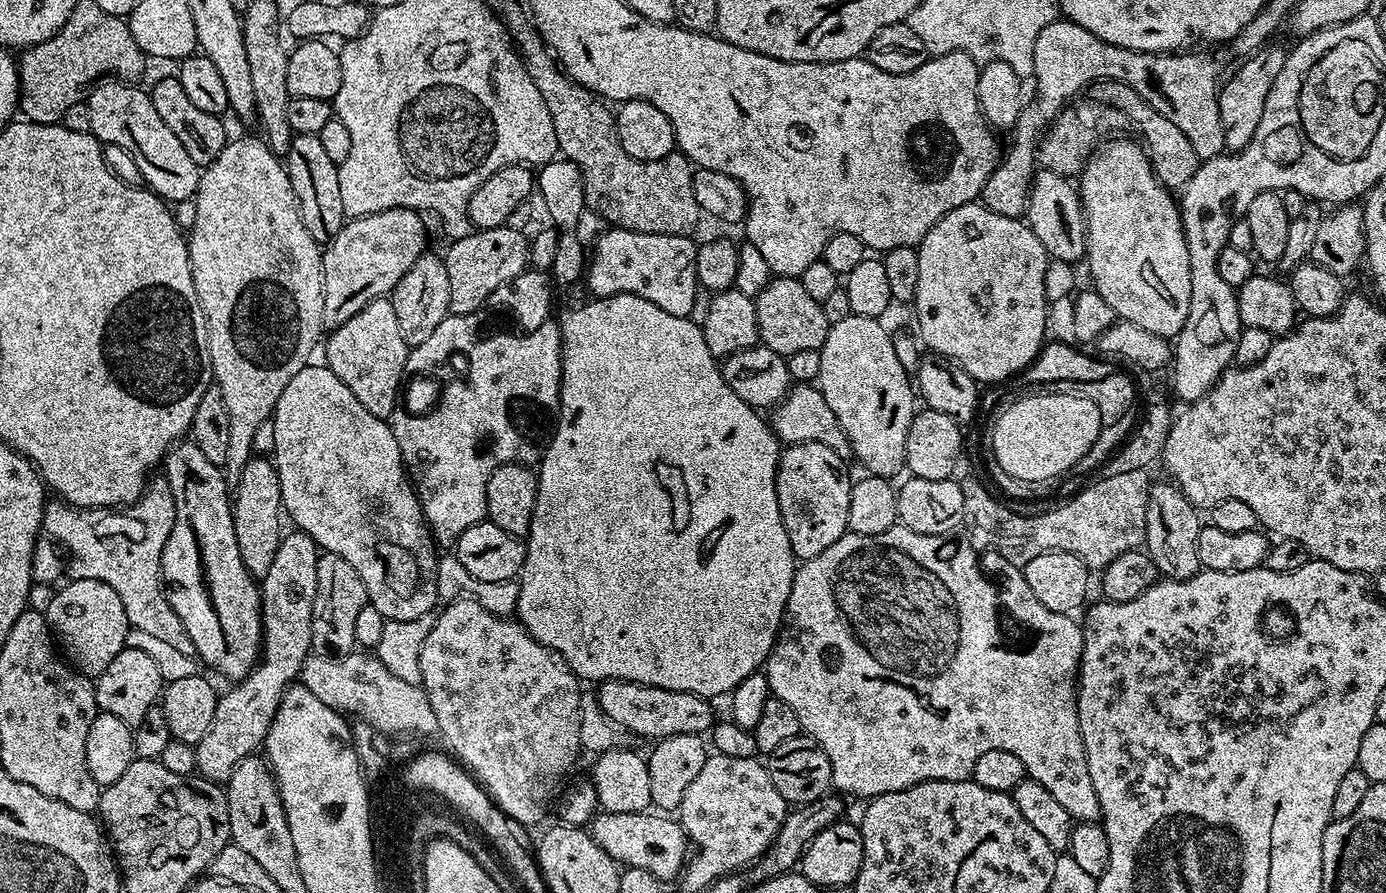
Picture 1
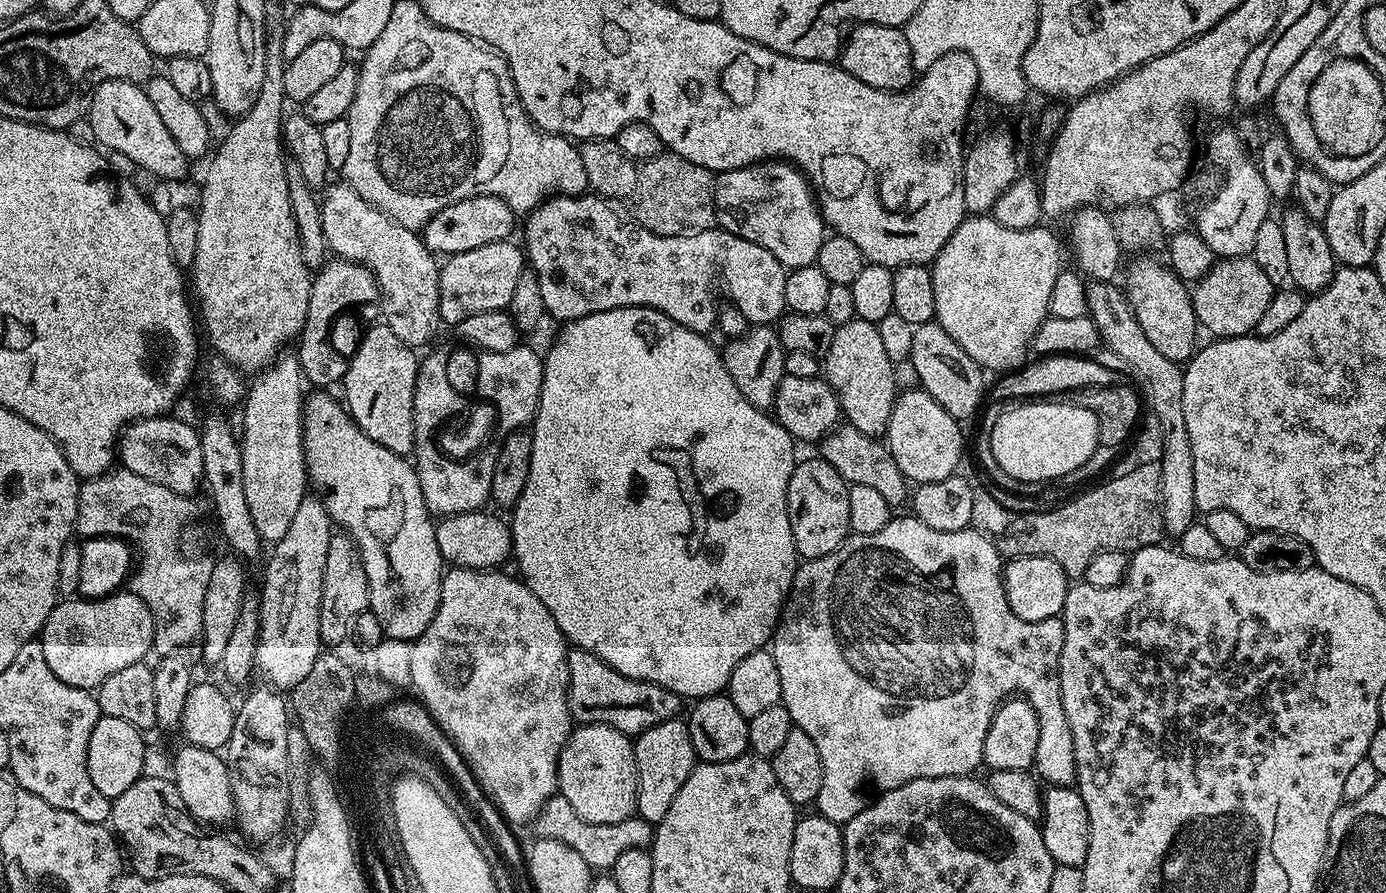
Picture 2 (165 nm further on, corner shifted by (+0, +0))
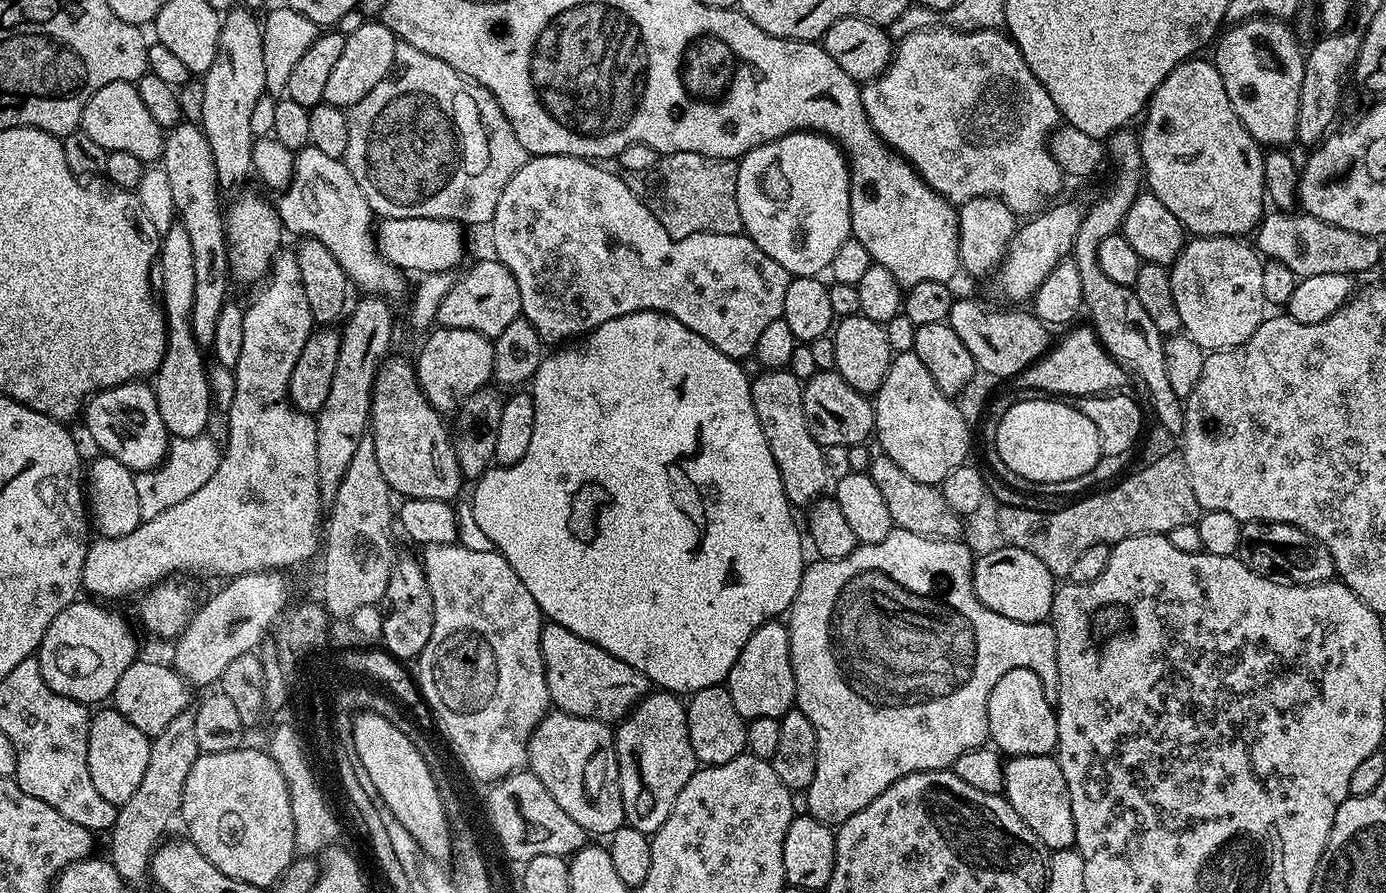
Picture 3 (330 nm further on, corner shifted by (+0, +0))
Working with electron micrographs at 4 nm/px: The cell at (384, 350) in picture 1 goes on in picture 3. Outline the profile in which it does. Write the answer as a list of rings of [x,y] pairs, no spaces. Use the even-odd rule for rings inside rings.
[[[385,359],[380,365],[372,387],[370,435],[374,442],[374,455],[378,458],[378,467],[382,469],[382,478],[386,478],[389,489],[400,498],[455,501],[455,496],[460,492],[462,473],[456,451],[452,449],[449,429],[448,432],[444,429],[444,424],[440,421],[443,420],[441,413],[432,407],[432,403],[420,389],[420,384],[416,381],[415,367],[409,361],[407,364],[404,360],[392,359]]]

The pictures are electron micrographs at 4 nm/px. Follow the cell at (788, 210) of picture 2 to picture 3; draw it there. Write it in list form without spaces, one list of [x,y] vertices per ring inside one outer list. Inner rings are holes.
[[[801,130],[752,148],[739,157],[738,163],[738,214],[742,214],[744,232],[790,276],[821,275],[833,260],[838,246],[852,235],[850,165],[844,149],[829,136]]]

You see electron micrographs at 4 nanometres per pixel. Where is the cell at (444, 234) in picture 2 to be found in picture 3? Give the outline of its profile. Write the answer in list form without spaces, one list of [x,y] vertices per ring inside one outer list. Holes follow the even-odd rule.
[[[384,218],[374,228],[376,251],[387,264],[393,264],[405,274],[452,272],[464,256],[463,230],[461,221],[451,218]]]

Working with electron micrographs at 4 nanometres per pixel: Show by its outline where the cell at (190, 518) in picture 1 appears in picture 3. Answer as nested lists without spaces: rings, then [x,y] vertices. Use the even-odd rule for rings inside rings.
[[[148,382],[119,384],[102,388],[87,397],[82,409],[84,428],[88,436],[100,447],[103,455],[122,462],[134,474],[150,472],[164,463],[168,455],[170,435],[159,414],[153,385]]]

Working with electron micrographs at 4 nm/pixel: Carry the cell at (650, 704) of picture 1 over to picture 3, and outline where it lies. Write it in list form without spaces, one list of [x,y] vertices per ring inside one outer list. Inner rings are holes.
[[[545,623],[540,635],[540,645],[546,670],[548,698],[561,712],[592,720],[619,722],[650,691],[650,681],[646,674],[614,658],[614,654],[602,650],[594,642],[566,630],[566,626]]]

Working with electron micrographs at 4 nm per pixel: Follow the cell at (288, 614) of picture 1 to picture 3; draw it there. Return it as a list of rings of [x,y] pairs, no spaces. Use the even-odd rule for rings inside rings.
[[[364,294],[361,300],[351,305],[342,324],[340,349],[338,350],[338,366],[334,366],[334,374],[330,378],[330,395],[326,397],[326,406],[315,413],[316,421],[316,470],[318,472],[318,490],[320,499],[331,502],[338,494],[338,486],[342,486],[342,478],[346,475],[346,466],[350,466],[350,458],[354,458],[354,450],[358,450],[358,442],[369,431],[372,409],[372,387],[376,381],[376,372],[389,355],[388,347],[392,344],[392,308],[393,305],[383,296]]]

